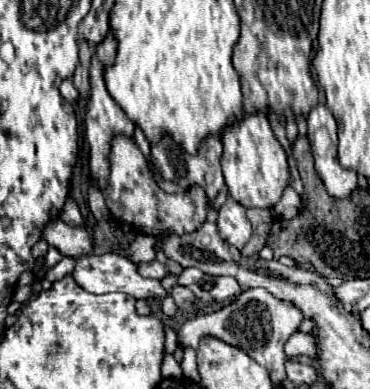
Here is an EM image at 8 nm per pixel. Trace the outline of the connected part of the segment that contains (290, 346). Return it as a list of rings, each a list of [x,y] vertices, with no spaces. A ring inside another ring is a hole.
[[[296,331],[290,335],[290,339],[284,345],[284,353],[288,357],[298,357],[298,355],[308,355],[308,357],[316,357],[316,337],[314,333],[302,333]]]

